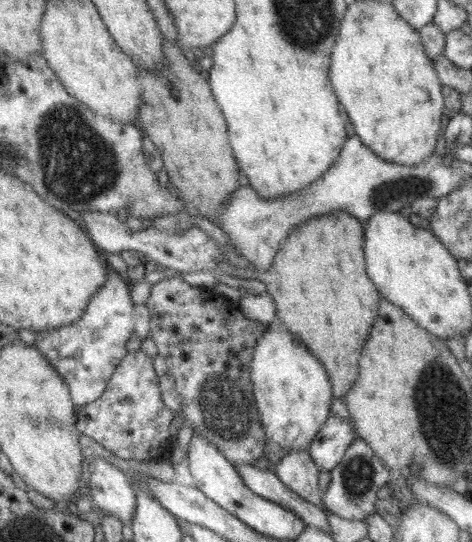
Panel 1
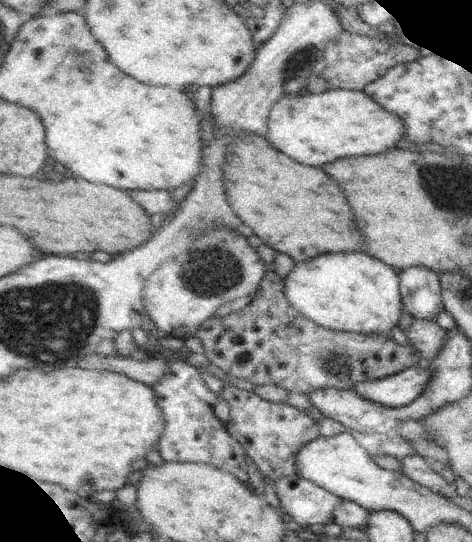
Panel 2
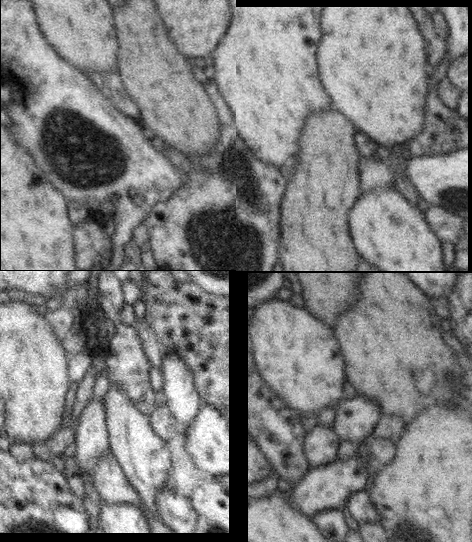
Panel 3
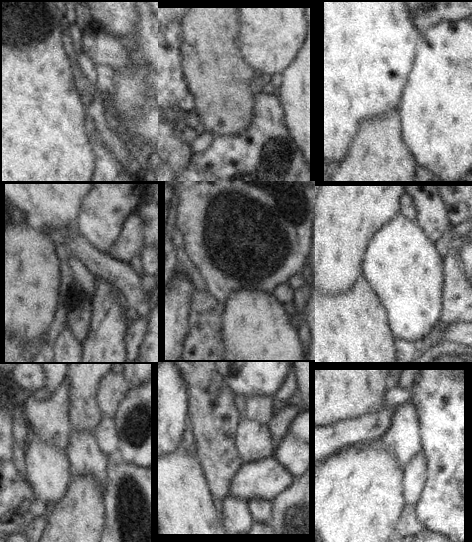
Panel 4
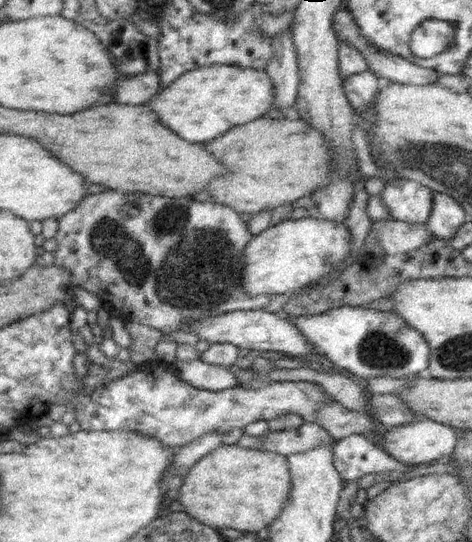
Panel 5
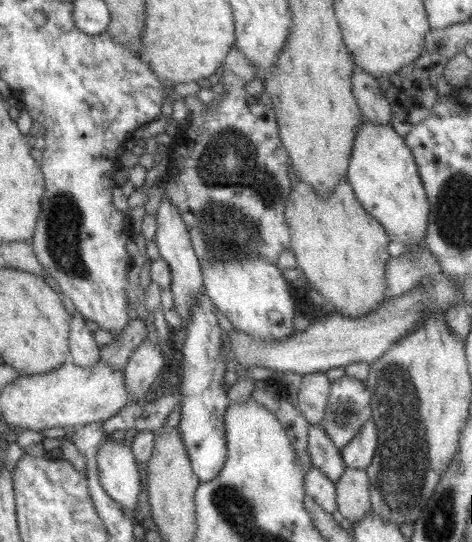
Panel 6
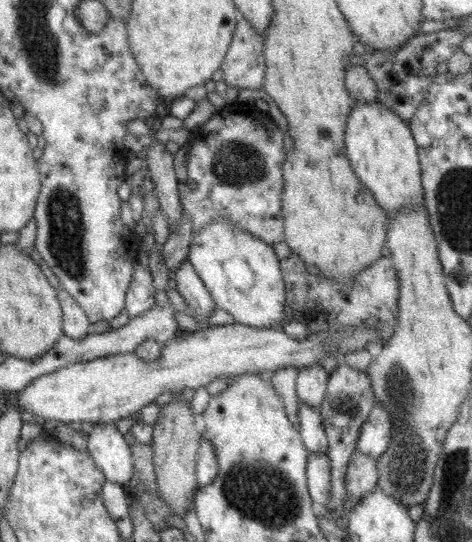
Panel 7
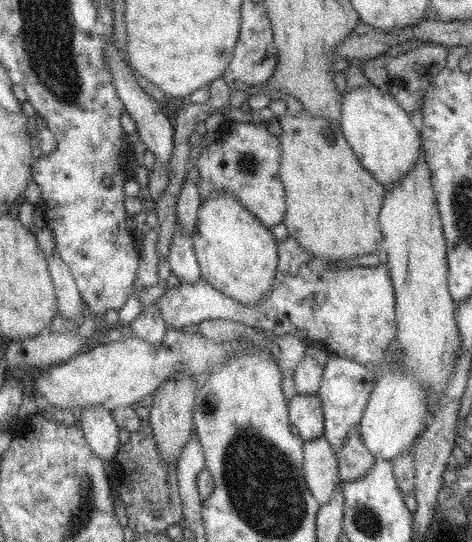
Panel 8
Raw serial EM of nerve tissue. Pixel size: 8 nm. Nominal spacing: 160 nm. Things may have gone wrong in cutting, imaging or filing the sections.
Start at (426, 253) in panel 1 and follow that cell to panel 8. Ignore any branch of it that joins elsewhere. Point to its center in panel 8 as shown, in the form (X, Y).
(382, 135)

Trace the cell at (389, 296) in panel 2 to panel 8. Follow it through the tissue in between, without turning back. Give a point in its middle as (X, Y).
(236, 255)

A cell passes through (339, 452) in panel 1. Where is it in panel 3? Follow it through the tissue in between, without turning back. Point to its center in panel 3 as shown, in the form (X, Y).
(353, 419)

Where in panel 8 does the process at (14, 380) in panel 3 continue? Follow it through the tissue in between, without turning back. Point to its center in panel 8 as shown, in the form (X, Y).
(14, 281)

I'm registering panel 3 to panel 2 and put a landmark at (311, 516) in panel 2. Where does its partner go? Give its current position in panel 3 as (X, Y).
(85, 474)

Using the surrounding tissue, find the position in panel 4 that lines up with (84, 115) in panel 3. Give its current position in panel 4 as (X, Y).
(143, 78)

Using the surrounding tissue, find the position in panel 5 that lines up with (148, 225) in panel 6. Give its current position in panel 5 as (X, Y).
(167, 343)

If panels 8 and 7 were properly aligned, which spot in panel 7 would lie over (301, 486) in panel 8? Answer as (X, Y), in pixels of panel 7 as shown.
(307, 484)

